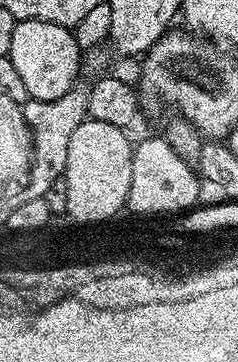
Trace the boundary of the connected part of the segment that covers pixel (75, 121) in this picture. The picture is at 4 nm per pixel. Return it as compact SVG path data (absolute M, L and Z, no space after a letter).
M78 83L67 95L59 95L59 99L50 101L28 100L21 106L27 123L33 128L33 167L27 190L29 197L44 197L55 183L55 179L64 177L67 167L67 147L71 144L71 135L75 135L75 127L87 120L89 111L89 94L86 86Z

